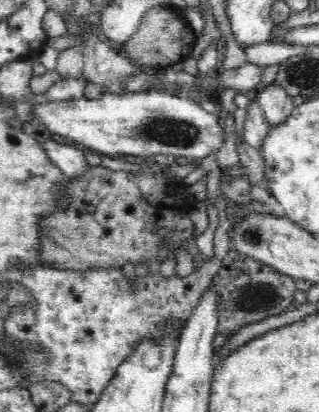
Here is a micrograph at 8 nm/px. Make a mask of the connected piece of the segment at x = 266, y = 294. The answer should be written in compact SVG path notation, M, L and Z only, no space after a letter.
M230 250L221 262L221 269L213 277L220 292L219 322L217 333L238 333L248 323L256 323L269 315L280 315L294 306L293 293L297 289L295 278L285 276L270 267Z

